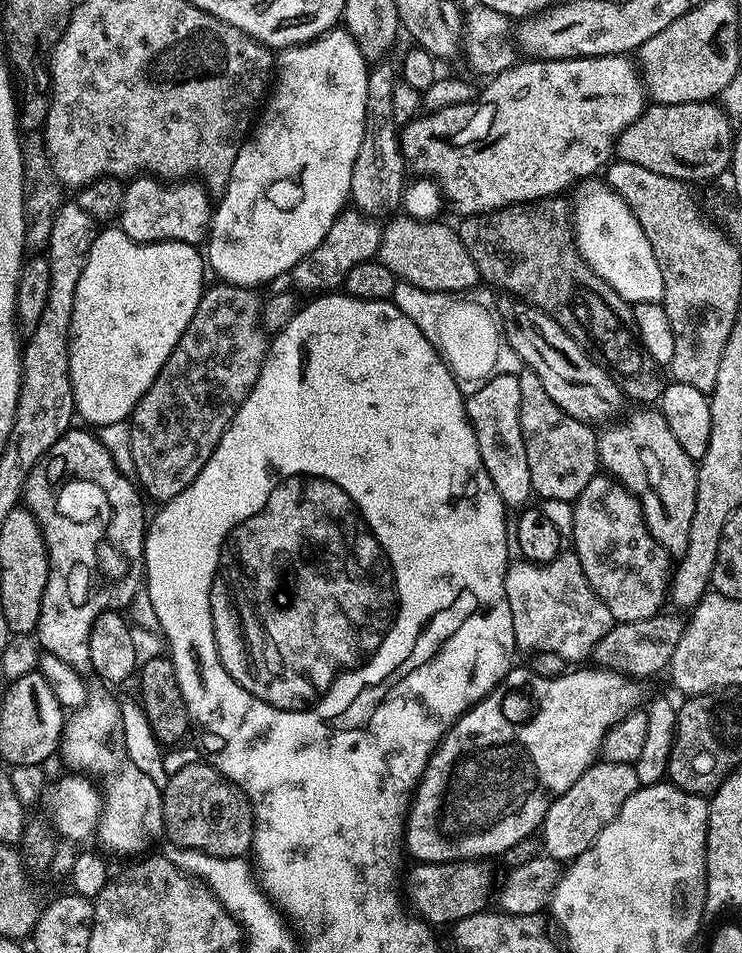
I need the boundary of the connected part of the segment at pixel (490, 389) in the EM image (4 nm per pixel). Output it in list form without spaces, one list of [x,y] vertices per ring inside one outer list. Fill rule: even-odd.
[[[510,374],[495,376],[486,383],[473,387],[464,401],[468,421],[478,442],[478,454],[482,458],[484,472],[490,474],[494,490],[498,490],[509,509],[519,509],[527,505],[531,501],[528,499],[533,499],[534,496],[530,482],[530,466],[526,462],[526,442],[522,442],[521,406],[520,377]]]

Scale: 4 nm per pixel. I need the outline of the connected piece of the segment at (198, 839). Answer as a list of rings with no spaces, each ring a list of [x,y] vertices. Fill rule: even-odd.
[[[207,761],[190,762],[169,775],[163,794],[164,830],[175,847],[194,849],[212,857],[245,857],[253,842],[255,820],[248,796]]]

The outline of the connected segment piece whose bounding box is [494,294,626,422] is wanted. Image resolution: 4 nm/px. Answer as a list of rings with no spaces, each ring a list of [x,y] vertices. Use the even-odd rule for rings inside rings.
[[[507,294],[499,298],[501,300],[494,304],[494,308],[498,313],[506,342],[510,342],[514,354],[518,354],[521,365],[538,374],[542,387],[545,388],[546,394],[550,394],[552,401],[562,410],[566,410],[566,414],[579,420],[611,421],[615,417],[612,415],[615,414],[616,408],[626,404],[626,397],[610,378],[608,371],[590,359],[582,350],[582,346],[578,346],[578,342],[574,342],[574,338],[570,338],[566,330],[562,330],[556,319],[548,316],[543,308],[534,308],[531,304],[525,304],[523,300]]]

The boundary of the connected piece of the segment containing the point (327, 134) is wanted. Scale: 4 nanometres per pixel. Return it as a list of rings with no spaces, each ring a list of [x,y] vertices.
[[[343,26],[332,28],[326,34],[319,36],[317,40],[311,40],[305,44],[295,44],[293,48],[283,49],[275,57],[274,87],[263,105],[250,135],[238,150],[238,158],[234,158],[234,170],[230,170],[230,182],[226,186],[223,196],[219,197],[218,203],[215,205],[212,222],[208,229],[206,264],[211,271],[213,268],[220,275],[217,277],[223,283],[259,289],[260,284],[268,284],[271,280],[278,279],[279,276],[287,277],[291,273],[292,267],[298,262],[302,262],[306,258],[306,254],[310,254],[310,250],[314,250],[314,246],[318,246],[318,242],[322,242],[322,238],[326,238],[326,230],[330,230],[330,226],[334,226],[334,218],[338,218],[341,212],[345,211],[350,200],[350,174],[354,170],[354,158],[358,158],[358,146],[362,146],[362,138],[364,137],[366,86],[368,85],[369,71],[369,61],[364,59],[362,50],[358,50],[354,38]]]

